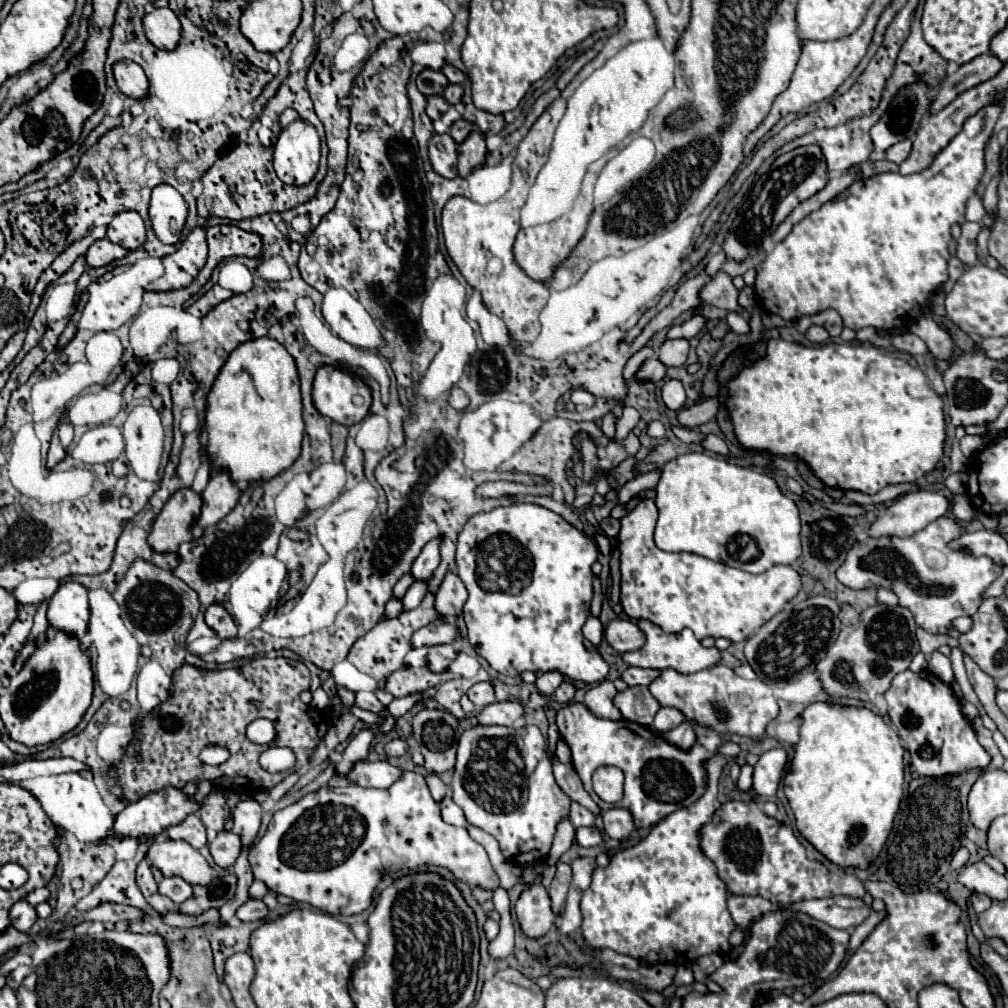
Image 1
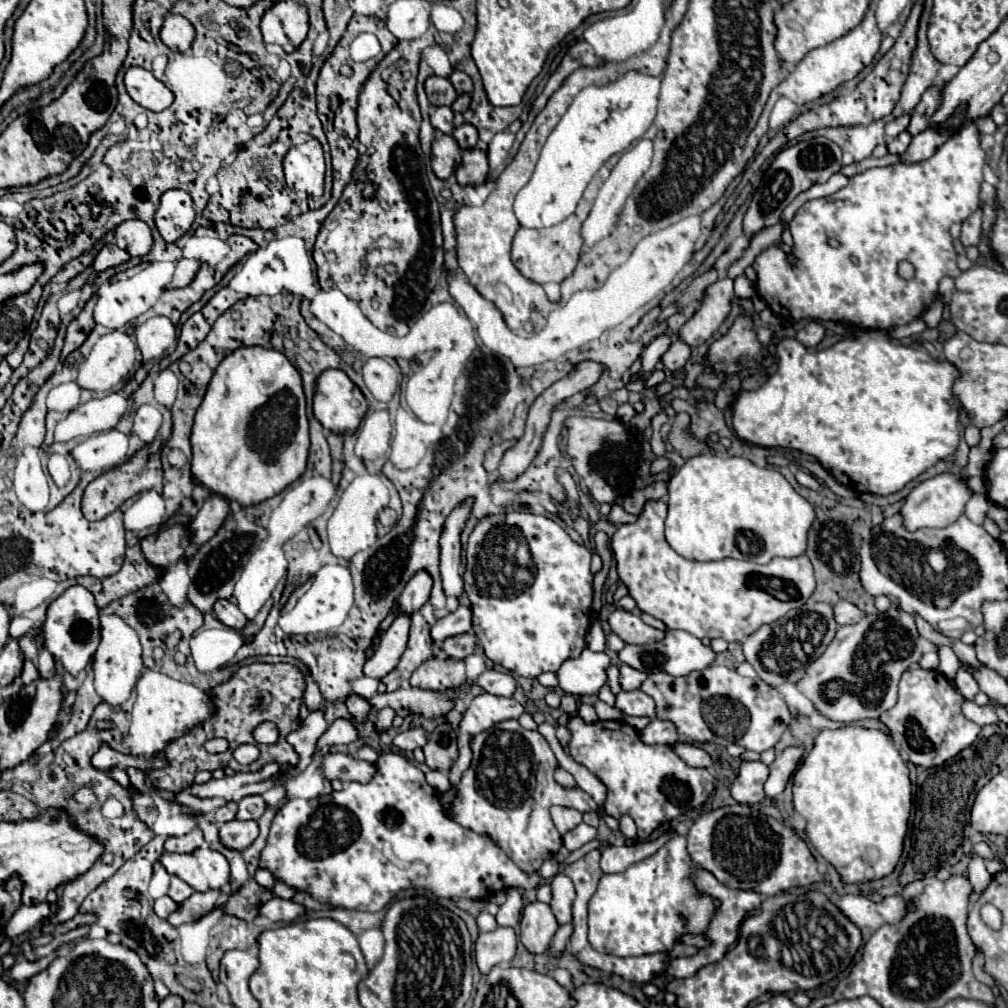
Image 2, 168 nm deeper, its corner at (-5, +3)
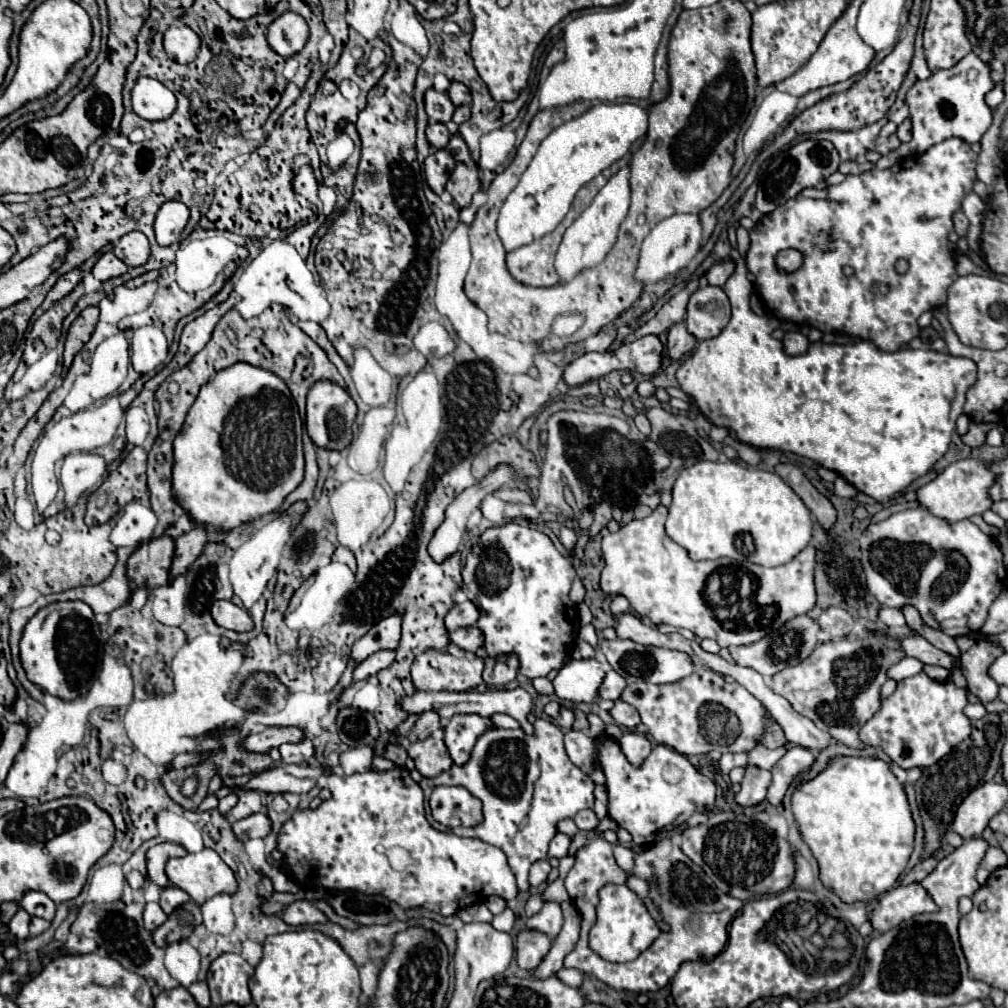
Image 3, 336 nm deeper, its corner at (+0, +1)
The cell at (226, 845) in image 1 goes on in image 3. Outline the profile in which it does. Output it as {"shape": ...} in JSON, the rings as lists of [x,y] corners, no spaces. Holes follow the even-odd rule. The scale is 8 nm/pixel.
{"shape":[[[255,813],[241,821],[235,821],[233,831],[241,841],[249,841],[253,837],[267,837],[271,831],[271,819],[267,817],[267,813]]]}

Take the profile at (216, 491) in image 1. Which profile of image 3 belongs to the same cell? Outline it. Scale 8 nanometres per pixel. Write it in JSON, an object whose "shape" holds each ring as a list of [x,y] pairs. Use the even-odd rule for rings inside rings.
{"shape":[[[195,527],[191,533],[181,535],[175,541],[175,557],[173,557],[173,565],[171,565],[169,575],[171,577],[185,575],[189,565],[201,555],[205,543],[207,543],[207,533],[203,527]]]}

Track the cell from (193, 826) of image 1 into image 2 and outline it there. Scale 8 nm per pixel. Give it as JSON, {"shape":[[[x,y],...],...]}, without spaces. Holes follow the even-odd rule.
{"shape":[[[194,827],[190,833],[182,835],[182,837],[170,837],[164,843],[166,851],[174,851],[174,853],[192,853],[194,849],[198,849],[204,843],[202,831],[198,827]]]}

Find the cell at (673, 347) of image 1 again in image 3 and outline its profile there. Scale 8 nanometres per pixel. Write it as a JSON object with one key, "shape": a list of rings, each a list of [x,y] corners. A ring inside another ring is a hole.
{"shape":[[[703,287],[695,291],[687,305],[687,329],[699,341],[717,337],[731,319],[731,305],[721,287]]]}

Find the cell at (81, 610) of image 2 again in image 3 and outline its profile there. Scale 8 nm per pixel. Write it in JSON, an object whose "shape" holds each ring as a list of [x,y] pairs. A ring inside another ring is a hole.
{"shape":[[[63,601],[43,607],[29,619],[19,641],[19,657],[27,679],[63,701],[85,697],[103,661],[103,649],[105,643],[95,613],[81,601]]]}

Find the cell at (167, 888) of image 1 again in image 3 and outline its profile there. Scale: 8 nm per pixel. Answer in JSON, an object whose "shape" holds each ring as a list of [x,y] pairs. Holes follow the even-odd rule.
{"shape":[[[167,887],[163,893],[161,893],[161,901],[159,901],[159,905],[161,905],[161,909],[167,913],[167,915],[171,915],[177,907],[181,907],[181,905],[185,905],[187,901],[189,901],[191,897],[185,893],[185,891],[181,891],[179,887]]]}

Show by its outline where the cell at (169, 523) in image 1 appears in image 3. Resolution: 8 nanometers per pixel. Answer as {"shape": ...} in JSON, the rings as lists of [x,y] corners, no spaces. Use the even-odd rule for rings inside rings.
{"shape":[[[163,535],[143,543],[133,551],[127,561],[127,579],[135,587],[155,589],[169,583],[169,567],[173,561],[175,543],[171,537]]]}

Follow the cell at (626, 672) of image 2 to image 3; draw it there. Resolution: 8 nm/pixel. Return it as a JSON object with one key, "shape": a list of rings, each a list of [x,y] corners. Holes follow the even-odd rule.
{"shape":[[[607,671],[605,679],[603,679],[601,687],[599,687],[599,697],[601,699],[617,701],[619,695],[621,695],[621,691],[625,689],[625,685],[627,685],[627,681],[621,675],[617,675],[615,671]]]}

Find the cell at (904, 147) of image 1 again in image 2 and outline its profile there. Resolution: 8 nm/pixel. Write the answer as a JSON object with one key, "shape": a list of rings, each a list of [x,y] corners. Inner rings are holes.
{"shape":[[[908,131],[906,133],[900,133],[898,137],[894,137],[894,139],[888,141],[888,151],[890,153],[896,153],[896,155],[902,155],[908,149],[910,141],[912,141],[912,135]]]}

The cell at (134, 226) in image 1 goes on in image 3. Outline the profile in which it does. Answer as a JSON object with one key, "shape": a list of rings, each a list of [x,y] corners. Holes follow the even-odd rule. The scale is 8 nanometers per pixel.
{"shape":[[[131,231],[119,239],[113,253],[129,267],[145,265],[149,259],[149,241],[143,233]]]}

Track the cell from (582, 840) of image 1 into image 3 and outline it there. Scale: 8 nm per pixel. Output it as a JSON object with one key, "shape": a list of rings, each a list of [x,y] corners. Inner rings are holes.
{"shape":[[[557,833],[553,839],[551,839],[551,843],[549,843],[549,859],[551,857],[557,857],[557,859],[561,859],[561,857],[565,857],[567,855],[567,849],[569,849],[569,845],[571,845],[571,837],[567,837],[567,835],[563,835],[563,833]]]}

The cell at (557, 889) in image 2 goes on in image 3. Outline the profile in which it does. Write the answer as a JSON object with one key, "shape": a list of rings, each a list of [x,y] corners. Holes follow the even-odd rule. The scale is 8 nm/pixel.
{"shape":[[[545,903],[543,909],[537,915],[533,915],[531,919],[527,919],[525,925],[527,925],[527,929],[545,933],[551,939],[555,939],[563,925],[563,913],[561,913],[559,903]]]}

